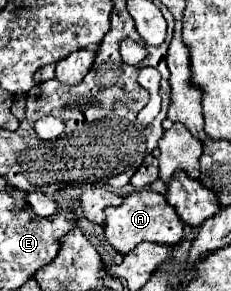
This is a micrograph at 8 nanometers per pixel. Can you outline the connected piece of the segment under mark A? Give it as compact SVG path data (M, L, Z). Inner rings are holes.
M141 190L125 196L121 206L105 208L105 216L105 238L119 254L127 254L143 240L169 246L177 244L183 238L183 224L179 222L177 212L167 204L163 194L153 190Z

